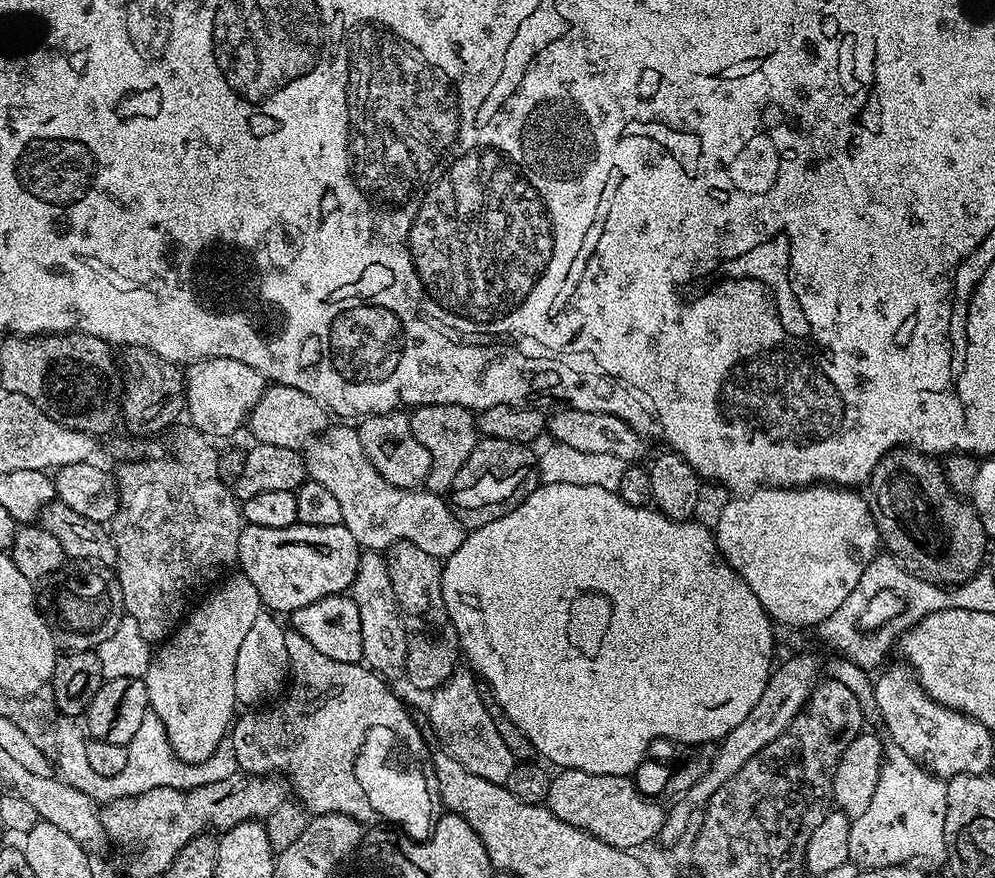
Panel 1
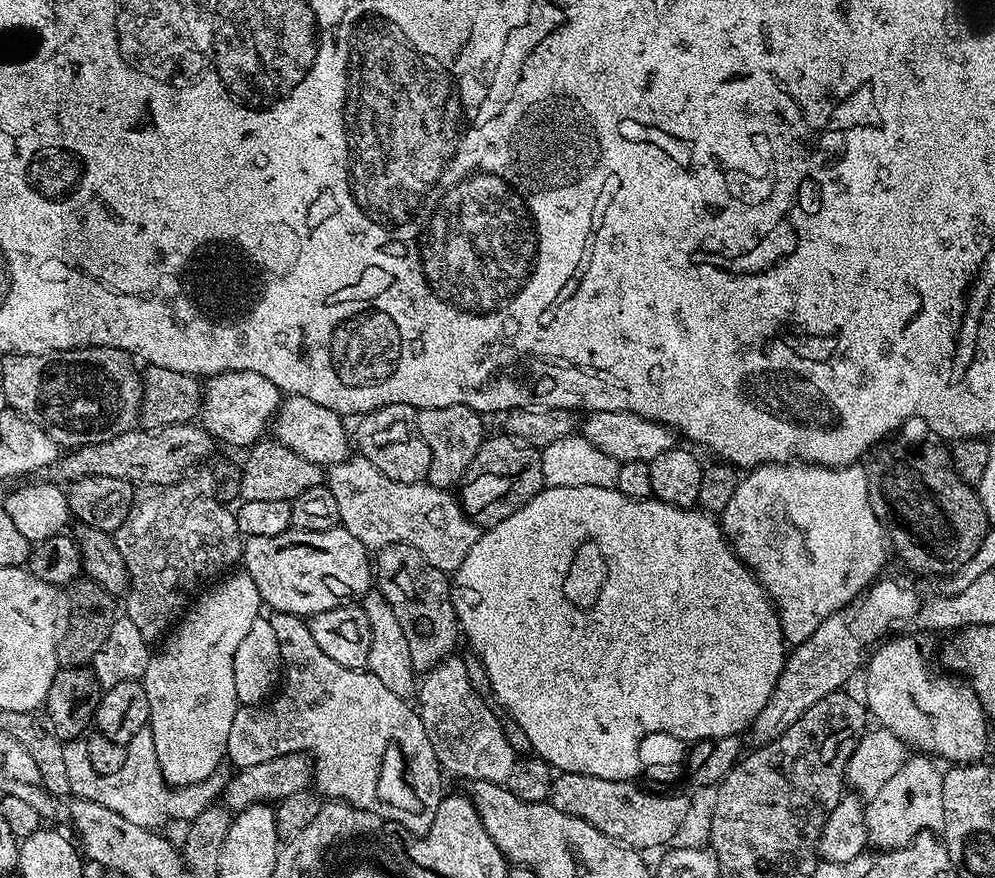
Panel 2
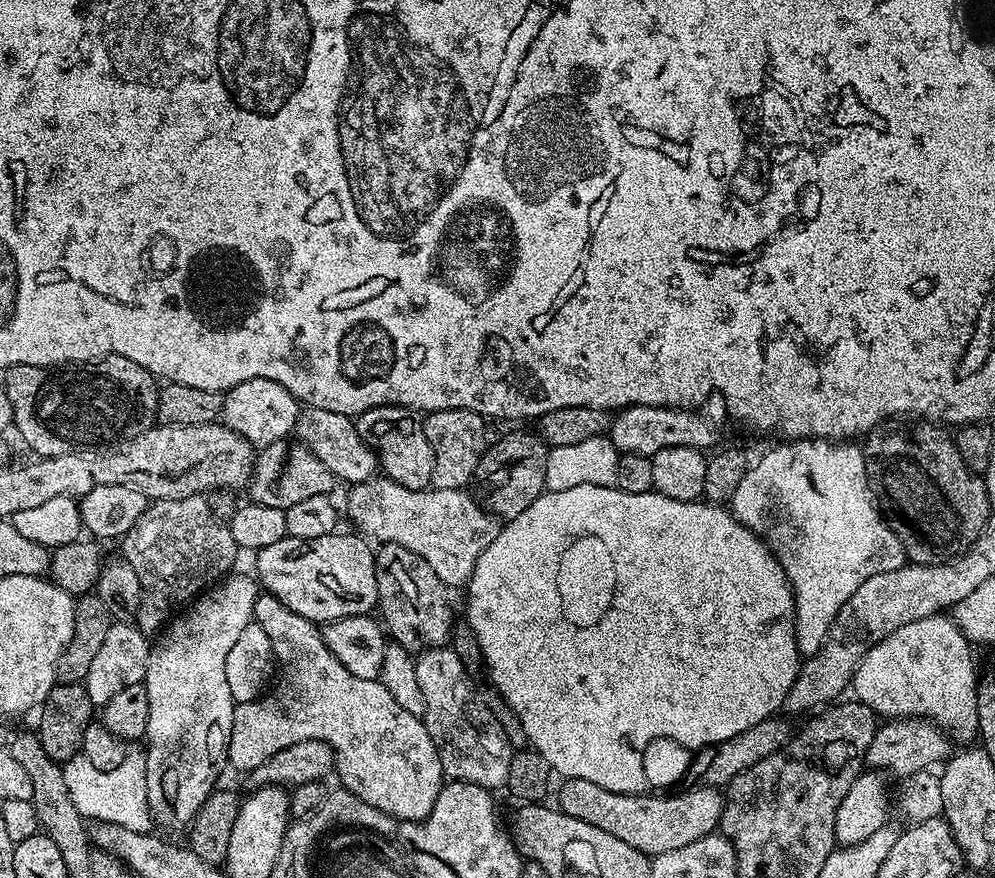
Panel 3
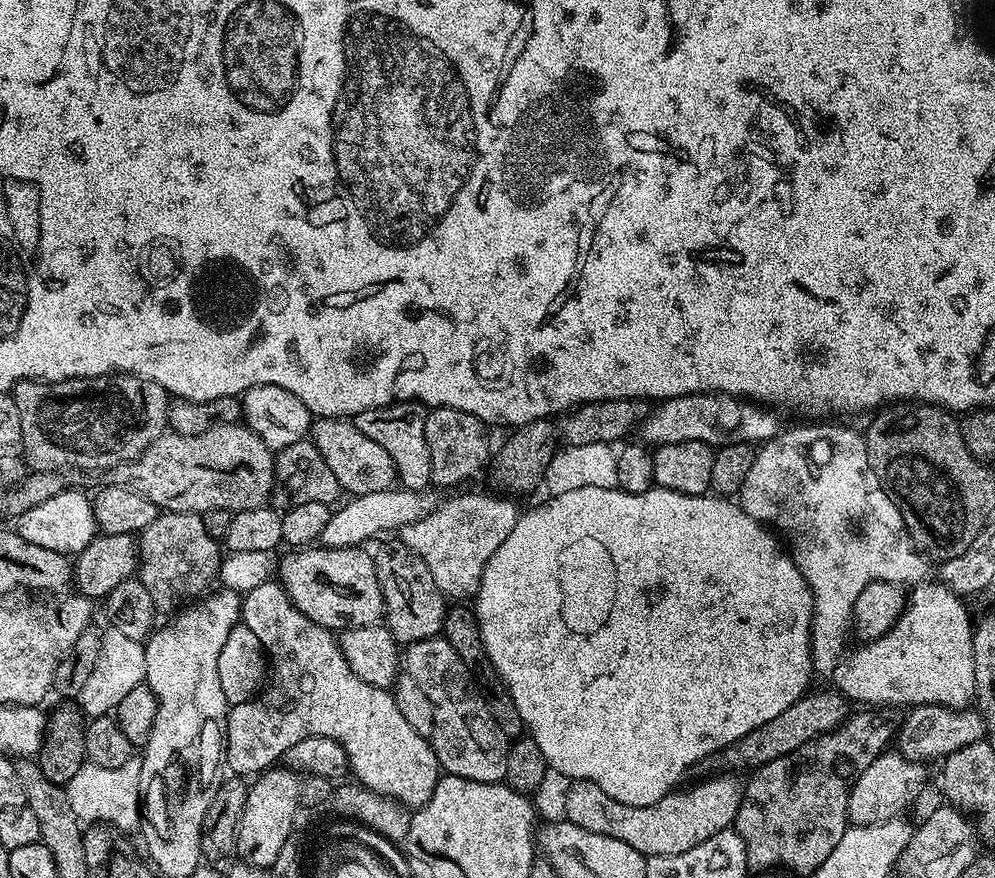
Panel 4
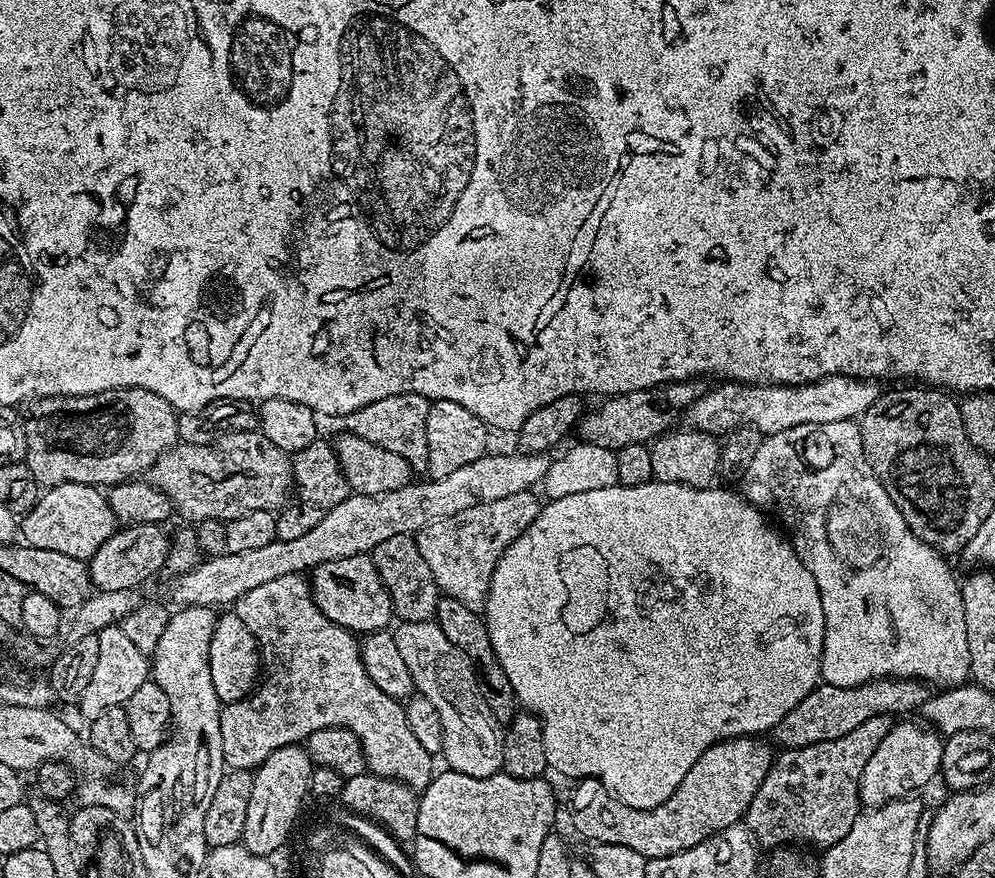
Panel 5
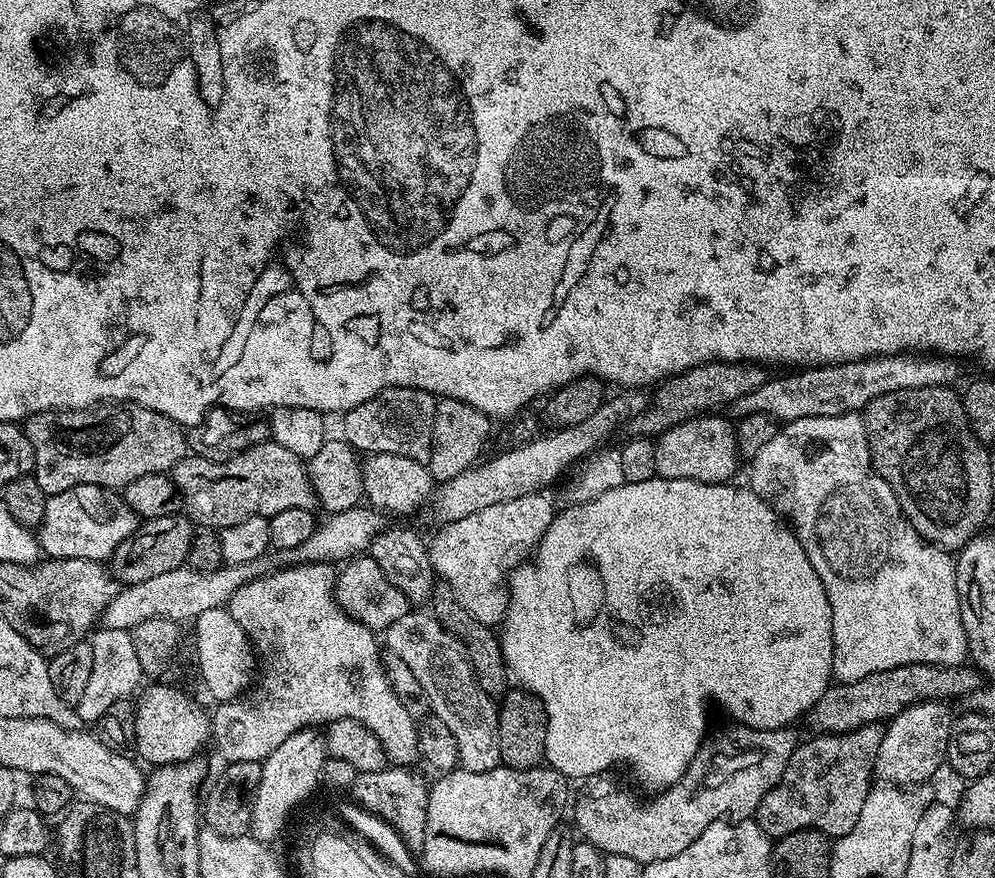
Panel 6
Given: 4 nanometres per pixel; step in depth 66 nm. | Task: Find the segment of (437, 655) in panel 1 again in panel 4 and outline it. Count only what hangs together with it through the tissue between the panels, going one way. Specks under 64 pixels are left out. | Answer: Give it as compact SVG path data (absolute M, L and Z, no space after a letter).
M389 540L392 541L374 552L376 573L384 599L383 619L386 621L386 627L401 646L429 640L431 636L440 636L444 626L446 597L438 590L434 574L430 574L430 566L426 566L426 562L422 562L422 558L414 554L414 550L407 548L403 540Z

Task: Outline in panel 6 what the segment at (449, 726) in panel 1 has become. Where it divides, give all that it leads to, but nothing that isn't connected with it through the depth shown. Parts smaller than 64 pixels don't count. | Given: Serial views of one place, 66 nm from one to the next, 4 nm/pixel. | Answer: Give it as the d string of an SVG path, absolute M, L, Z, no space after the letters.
M424 610L408 611L406 618L398 618L398 622L394 622L387 628L387 651L393 656L402 658L402 662L406 662L406 666L410 666L414 678L418 678L418 682L422 682L422 690L428 699L429 709L438 718L442 718L442 722L446 722L446 726L450 726L450 734L454 734L454 742L458 742L459 767L471 772L485 772L501 767L500 751L498 750L498 718L500 713L497 701L488 696L486 690L482 690L482 686L478 686L478 678L470 666L468 655L459 638L444 629L427 611L420 611Z

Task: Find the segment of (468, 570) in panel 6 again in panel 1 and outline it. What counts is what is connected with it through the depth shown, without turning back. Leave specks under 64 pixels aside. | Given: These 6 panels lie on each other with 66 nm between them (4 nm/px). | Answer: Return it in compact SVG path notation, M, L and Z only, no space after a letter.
M340 422L335 426L329 427L323 433L324 448L316 448L313 452L305 451L302 459L304 471L307 479L317 480L330 494L334 494L334 499L338 501L338 507L342 509L343 524L350 534L354 534L356 543L364 550L387 550L400 540L414 542L426 550L426 554L437 558L447 558L452 549L457 548L464 540L466 529L456 518L456 513L452 511L449 501L443 495L427 490L413 490L410 488L399 488L393 484L388 484L378 470L366 458L362 450L360 433L355 427L347 428L347 423Z

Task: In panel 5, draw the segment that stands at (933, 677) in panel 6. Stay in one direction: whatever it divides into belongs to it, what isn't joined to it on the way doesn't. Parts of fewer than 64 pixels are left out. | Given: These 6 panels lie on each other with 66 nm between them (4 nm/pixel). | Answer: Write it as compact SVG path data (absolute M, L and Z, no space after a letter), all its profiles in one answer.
M885 678L845 688L821 682L806 694L806 698L802 698L802 702L798 702L798 706L794 706L794 710L790 710L790 714L786 714L786 718L782 718L782 722L773 726L770 736L776 739L775 747L780 750L814 746L814 742L830 742L850 734L850 730L858 730L862 722L875 716L900 718L915 713L928 701L929 695L929 685L923 680Z

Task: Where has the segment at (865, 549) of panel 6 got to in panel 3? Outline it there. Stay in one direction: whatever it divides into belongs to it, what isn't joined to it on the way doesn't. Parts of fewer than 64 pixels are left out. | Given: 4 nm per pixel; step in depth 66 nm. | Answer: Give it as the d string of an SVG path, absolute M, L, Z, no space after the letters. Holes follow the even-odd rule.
M790 440L776 442L760 461L749 463L746 478L738 482L730 501L732 517L767 544L776 556L796 598L796 645L801 657L815 655L854 588L880 571L898 570L906 564L904 547L894 534L872 491L863 451L852 442ZM951 615L924 616L902 625L870 649L853 675L850 688L852 692L856 691L855 699L859 703L870 706L881 717L923 718L951 734L957 741L972 742L978 736L978 671L976 672L976 660L972 657L972 651L973 645L952 621Z

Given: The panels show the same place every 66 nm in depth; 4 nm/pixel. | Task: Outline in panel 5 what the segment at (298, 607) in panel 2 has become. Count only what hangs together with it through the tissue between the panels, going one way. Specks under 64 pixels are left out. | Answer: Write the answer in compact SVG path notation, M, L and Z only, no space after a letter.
M371 555L338 558L334 562L320 564L311 569L310 587L318 610L322 610L330 622L342 626L350 633L383 632L389 627L388 623L394 620L392 599Z

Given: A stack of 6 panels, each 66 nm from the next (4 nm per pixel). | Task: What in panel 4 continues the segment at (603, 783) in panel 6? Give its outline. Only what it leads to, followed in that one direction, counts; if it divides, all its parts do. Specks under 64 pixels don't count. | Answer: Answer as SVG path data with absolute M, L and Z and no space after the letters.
M720 775L724 776L712 776L689 788L673 790L658 802L641 808L614 802L614 798L610 798L606 790L594 786L594 782L573 780L567 785L563 815L574 826L582 826L582 830L606 834L610 838L618 838L618 842L626 842L626 846L634 846L634 850L641 852L645 858L682 854L706 842L706 838L733 827L744 800L744 790L741 781L732 777L735 775Z

